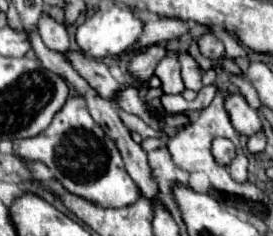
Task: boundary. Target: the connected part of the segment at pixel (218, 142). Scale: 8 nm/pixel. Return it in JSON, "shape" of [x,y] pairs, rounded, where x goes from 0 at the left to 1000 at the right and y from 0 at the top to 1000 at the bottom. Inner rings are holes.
{"shape":[[[806,581],[806,589],[784,589],[777,648],[784,648],[799,691],[835,699],[850,682],[850,665],[864,665],[864,623],[857,623],[857,606],[842,589],[813,589]]]}

